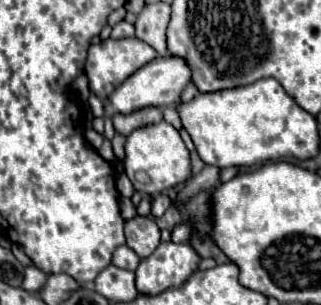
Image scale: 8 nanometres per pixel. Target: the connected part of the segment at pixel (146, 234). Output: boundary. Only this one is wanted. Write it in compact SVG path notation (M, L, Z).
M134 217L132 221L124 223L126 245L132 247L142 259L150 257L154 249L160 245L160 229L148 217Z

